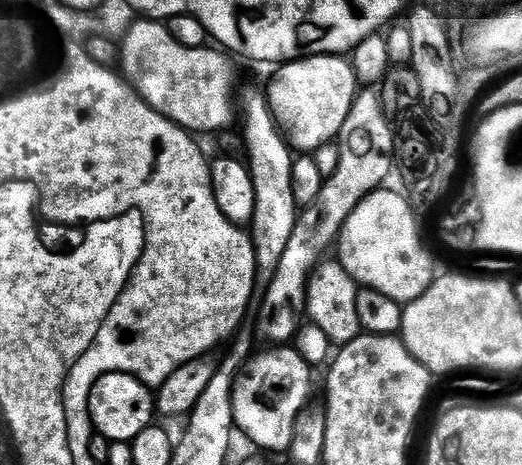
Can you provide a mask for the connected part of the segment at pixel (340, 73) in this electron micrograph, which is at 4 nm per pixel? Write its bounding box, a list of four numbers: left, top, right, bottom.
[266,54,357,152]

